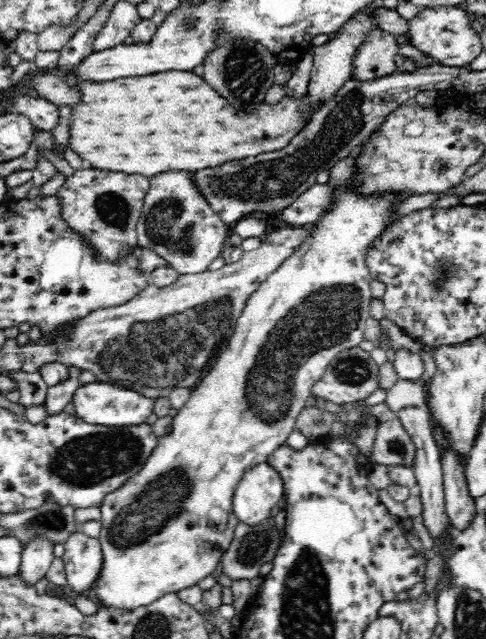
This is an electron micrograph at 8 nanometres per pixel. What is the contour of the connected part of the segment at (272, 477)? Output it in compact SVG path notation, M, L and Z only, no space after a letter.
M273 462L253 465L243 473L232 498L232 509L239 524L257 526L268 521L284 493L283 475Z

